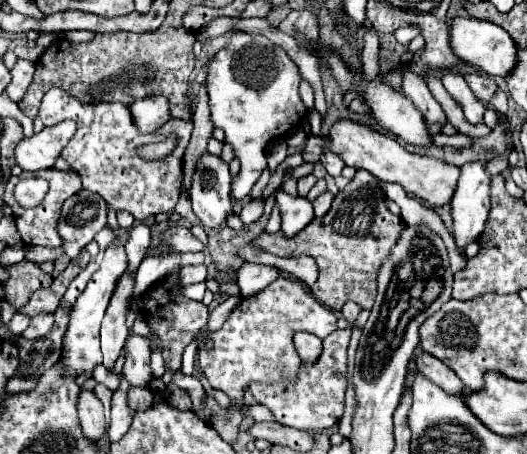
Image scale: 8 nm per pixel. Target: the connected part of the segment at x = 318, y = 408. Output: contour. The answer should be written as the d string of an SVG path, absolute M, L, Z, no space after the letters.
M348 301L342 307L342 315L349 326L345 330L335 330L329 338L323 340L323 354L319 356L317 364L309 366L303 364L299 378L295 384L249 384L249 392L255 396L255 400L263 406L267 406L273 414L275 420L283 426L291 426L297 430L307 430L307 432L319 432L335 426L345 410L345 390L347 390L347 346L349 346L351 330L355 324L362 308Z

